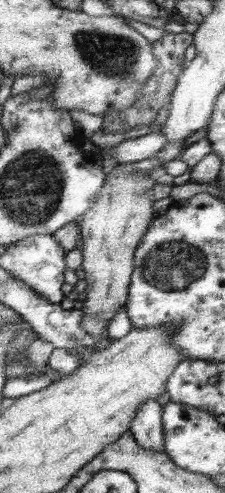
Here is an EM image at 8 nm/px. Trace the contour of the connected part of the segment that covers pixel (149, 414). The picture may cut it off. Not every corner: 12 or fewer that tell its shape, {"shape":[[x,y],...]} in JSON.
{"shape":[[147,399],[129,434],[142,449],[165,451],[164,409]]}

